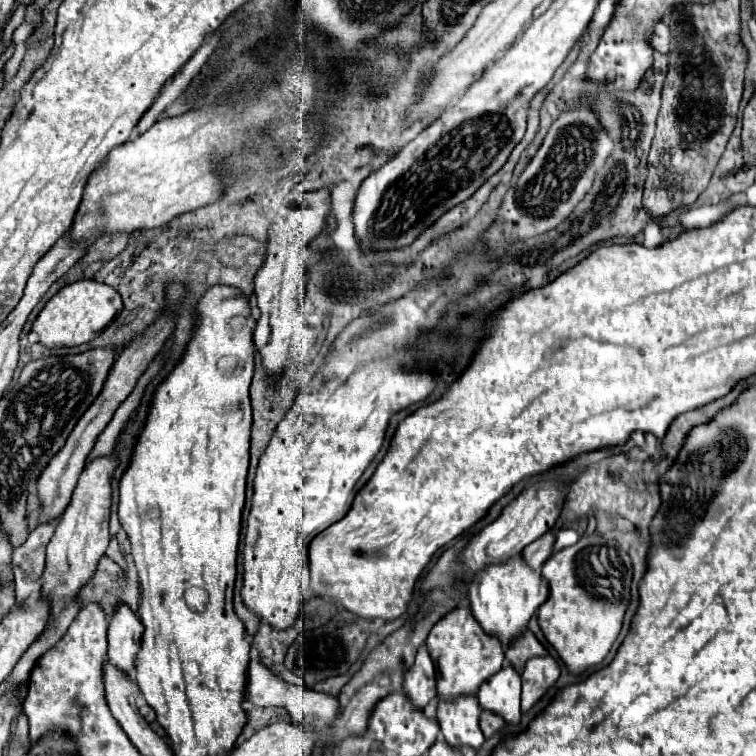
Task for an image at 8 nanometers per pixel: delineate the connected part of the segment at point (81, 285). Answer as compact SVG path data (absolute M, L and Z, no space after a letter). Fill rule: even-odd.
M78 280L64 286L46 302L32 324L32 332L36 332L40 342L48 348L80 346L94 340L114 320L118 310L122 310L122 298L118 298L114 288L100 284L98 280Z

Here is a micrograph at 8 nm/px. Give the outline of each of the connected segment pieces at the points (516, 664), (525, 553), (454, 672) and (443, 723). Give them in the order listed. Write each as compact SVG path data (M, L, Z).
M526 630L526 634L522 634L522 638L518 638L518 642L514 642L514 646L510 646L510 650L506 650L506 658L518 674L522 674L522 670L530 658L546 656L546 654L548 652L544 650L544 646L536 640L536 636L530 630Z
M546 532L542 538L534 540L532 544L528 544L520 554L524 558L524 562L534 570L534 572L540 572L542 564L548 560L550 552L552 552L552 546L554 546L554 540L556 536L552 532Z
M456 606L444 618L440 618L432 626L426 646L438 672L436 690L440 700L456 700L468 694L474 696L480 686L502 668L504 660L502 646L498 646L494 638L486 638L486 634L482 634L482 628L478 626L478 622L474 622L468 606Z
M462 698L462 702L440 702L438 704L438 724L446 742L452 748L470 746L480 750L484 744L484 734L478 726L480 706L476 698Z

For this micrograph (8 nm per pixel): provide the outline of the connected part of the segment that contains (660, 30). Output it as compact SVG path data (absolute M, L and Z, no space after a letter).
M656 22L654 24L654 32L652 32L652 38L656 40L656 50L666 54L670 50L670 30L664 22Z

